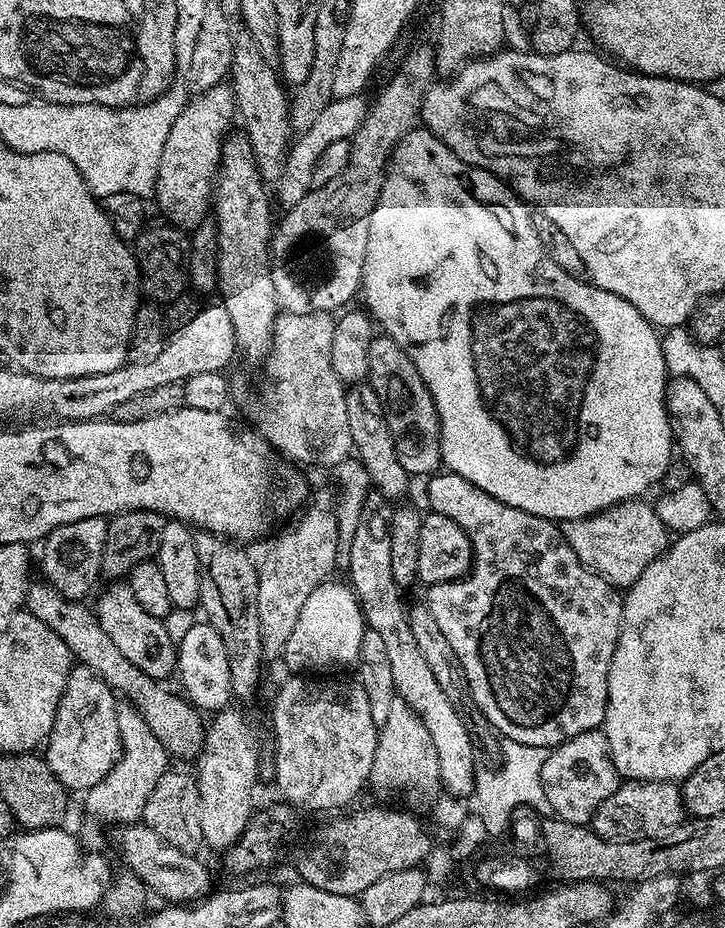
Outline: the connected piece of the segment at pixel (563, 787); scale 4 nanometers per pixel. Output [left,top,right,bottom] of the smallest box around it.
[542,728,620,825]

